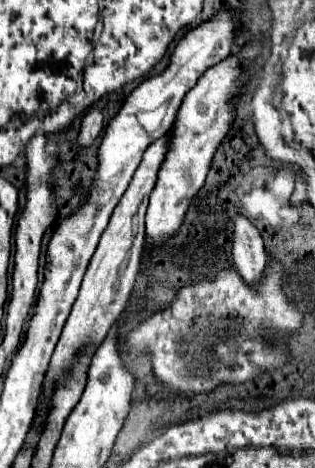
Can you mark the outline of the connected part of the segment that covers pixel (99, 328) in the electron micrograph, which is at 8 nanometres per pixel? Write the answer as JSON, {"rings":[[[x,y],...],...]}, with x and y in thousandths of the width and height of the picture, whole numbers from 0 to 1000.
{"rings":[[[546,276],[495,297],[451,335],[451,348],[438,353],[438,365],[425,370],[413,400],[400,404],[400,412],[387,417],[381,434],[368,438],[343,485],[330,489],[311,532],[298,541],[298,549],[286,553],[286,566],[273,575],[260,613],[254,613],[254,630],[229,656],[229,669],[203,694],[203,707],[190,716],[190,729],[178,737],[178,750],[165,759],[159,784],[146,793],[146,818],[165,818],[165,831],[184,827],[184,814],[197,810],[222,767],[260,746],[279,741],[286,759],[311,746],[311,737],[324,733],[324,724],[337,720],[349,694],[375,682],[375,673],[394,665],[406,630],[419,622],[432,583],[438,583],[438,566],[444,566],[444,545],[451,545],[451,524],[457,524],[457,459],[463,459],[463,442],[470,442],[470,421],[476,408],[495,395],[495,374],[521,348],[521,335],[533,327],[533,297],[540,297]]]}

